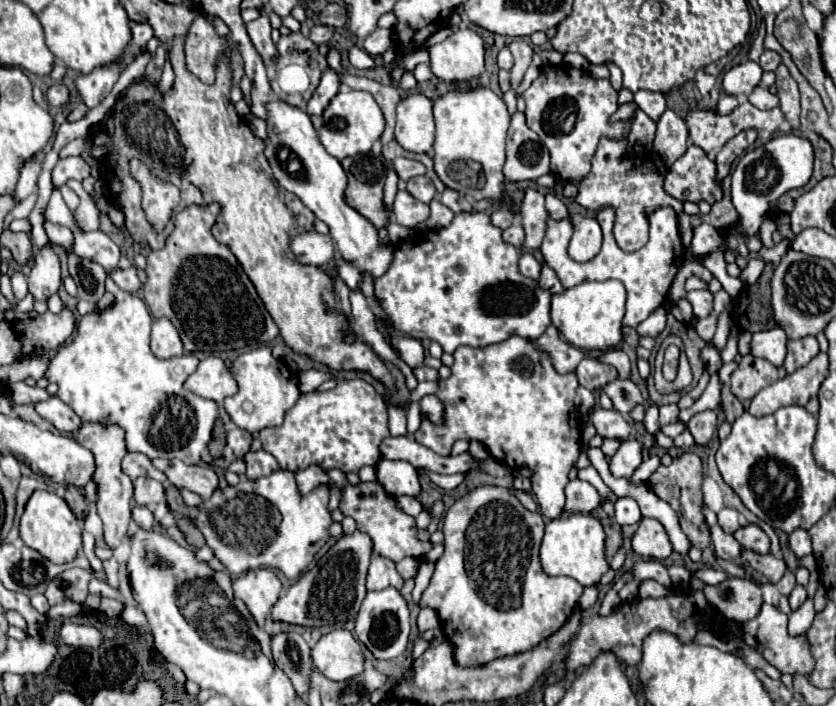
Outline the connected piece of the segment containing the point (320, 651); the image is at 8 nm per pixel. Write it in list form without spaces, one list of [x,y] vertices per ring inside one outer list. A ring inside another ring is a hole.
[[[348,630],[324,634],[312,648],[314,666],[330,680],[344,682],[364,672],[362,644]]]

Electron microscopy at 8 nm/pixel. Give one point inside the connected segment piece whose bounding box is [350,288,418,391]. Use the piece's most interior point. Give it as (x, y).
(364, 323)

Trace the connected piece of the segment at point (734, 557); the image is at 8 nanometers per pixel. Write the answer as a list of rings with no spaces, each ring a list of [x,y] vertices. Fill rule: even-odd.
[[[704,508],[704,514],[706,514],[708,526],[710,526],[712,546],[714,546],[716,556],[718,556],[718,558],[724,558],[724,560],[730,560],[730,562],[740,562],[742,546],[734,540],[734,536],[722,532],[722,528],[716,524],[716,514],[714,514],[714,512],[710,512],[708,508]]]

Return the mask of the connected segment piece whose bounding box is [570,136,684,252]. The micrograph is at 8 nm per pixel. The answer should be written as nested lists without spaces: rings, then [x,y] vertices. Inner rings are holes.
[[[604,136],[592,158],[592,170],[580,180],[570,180],[570,184],[578,188],[578,194],[574,196],[574,200],[582,208],[586,210],[612,208],[616,212],[614,238],[624,252],[636,252],[648,242],[648,228],[650,228],[648,216],[652,212],[666,206],[672,206],[676,214],[684,210],[680,200],[664,192],[662,162],[648,150],[642,150],[640,154],[630,154],[628,138],[616,140],[616,138]]]

